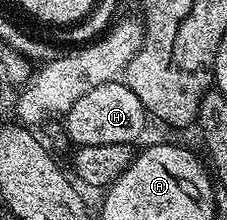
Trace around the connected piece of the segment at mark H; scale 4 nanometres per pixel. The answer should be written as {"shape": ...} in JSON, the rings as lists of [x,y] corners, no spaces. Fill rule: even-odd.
{"shape":[[[110,80],[104,86],[88,90],[84,98],[76,98],[72,110],[68,110],[64,117],[66,132],[74,146],[134,144],[141,138],[146,120],[148,121],[148,113],[140,98],[136,98],[129,86],[118,80]]]}

